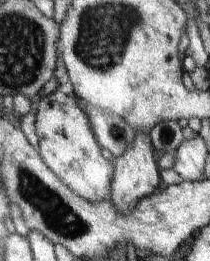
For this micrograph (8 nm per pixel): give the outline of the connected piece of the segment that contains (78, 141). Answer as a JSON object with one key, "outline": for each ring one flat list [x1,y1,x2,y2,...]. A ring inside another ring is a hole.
{"outline":[[60,58,55,62,54,77,58,82,55,91,42,97,36,110,35,131,39,140,39,153,46,166,54,171,70,190,80,198,94,204,108,200,114,174,113,162,105,157,98,144,87,113,74,96,67,70]]}

